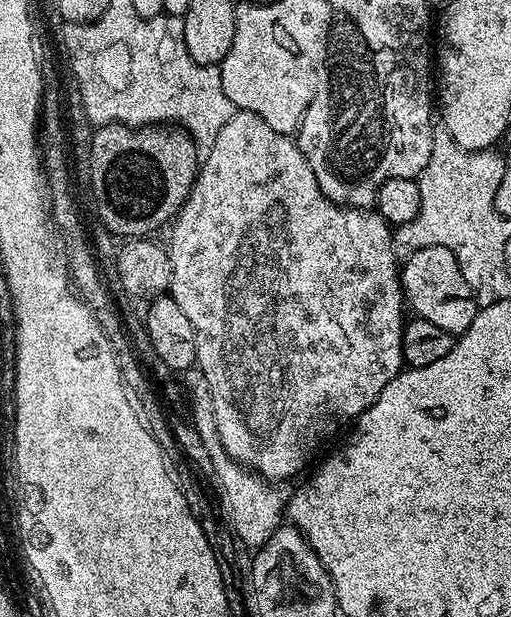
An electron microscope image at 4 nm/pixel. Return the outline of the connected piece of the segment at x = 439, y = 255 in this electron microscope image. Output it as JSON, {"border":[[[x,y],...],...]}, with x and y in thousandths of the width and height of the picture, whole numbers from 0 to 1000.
{"border":[[[830,400],[810,404],[802,417],[785,425],[783,454],[787,480],[793,493],[810,499],[816,512],[838,517],[838,524],[853,524],[867,536],[900,541],[924,530],[924,517],[932,517],[939,489],[916,465],[916,452],[908,452],[908,439],[900,439],[900,426],[892,426],[892,413],[877,407],[877,400]]]}

